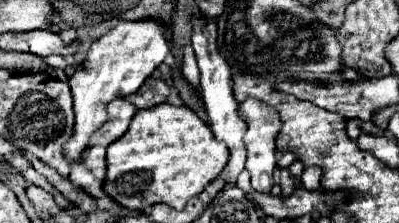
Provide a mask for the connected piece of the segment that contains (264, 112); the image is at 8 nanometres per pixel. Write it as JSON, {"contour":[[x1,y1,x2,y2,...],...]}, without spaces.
{"contour":[[248,98,242,104,238,104,238,114,244,116,246,124,248,124,248,130,244,134,244,144,246,144,246,152,248,152,246,170,252,176,252,188,256,192,270,192,270,188,274,186,272,170,276,166,276,136,278,136,280,126,282,126,280,116,272,106,264,104,256,98]]}

